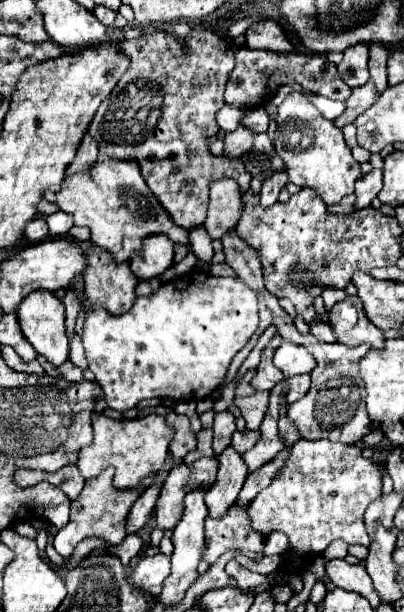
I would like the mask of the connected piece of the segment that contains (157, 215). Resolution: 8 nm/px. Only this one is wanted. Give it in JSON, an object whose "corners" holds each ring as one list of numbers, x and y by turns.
{"corners":[[99,154,89,170,65,176,59,192,43,192,47,202,59,206,59,210,73,214,75,226,87,226,91,230,91,242,107,250,115,262,127,262,131,252,141,248,141,240,149,234,167,234,177,244,187,244,189,232,175,226,163,212,163,206,151,196,139,164,135,160,117,160,107,154]]}

